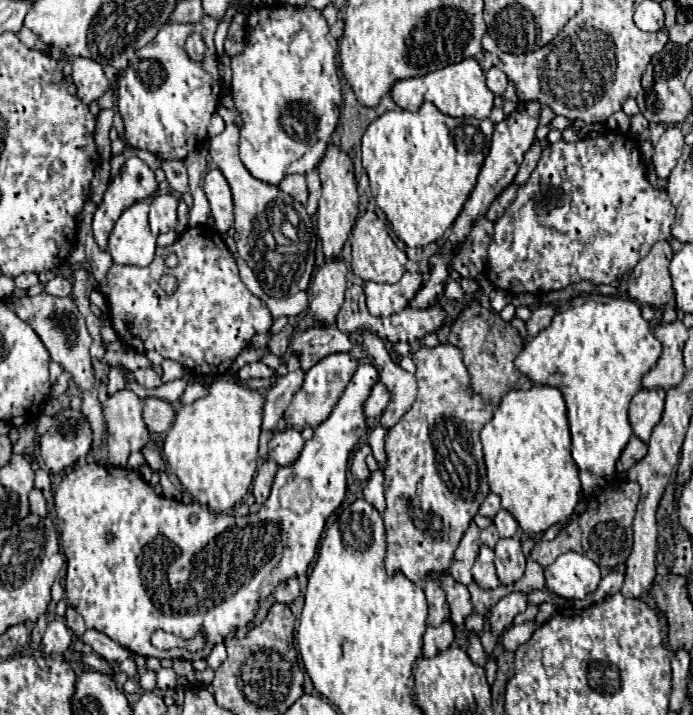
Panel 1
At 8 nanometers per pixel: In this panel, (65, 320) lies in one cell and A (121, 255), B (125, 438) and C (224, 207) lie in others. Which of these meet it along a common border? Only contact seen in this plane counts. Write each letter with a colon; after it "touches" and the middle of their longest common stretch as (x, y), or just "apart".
A: apart
B: touches (104, 423)
C: apart

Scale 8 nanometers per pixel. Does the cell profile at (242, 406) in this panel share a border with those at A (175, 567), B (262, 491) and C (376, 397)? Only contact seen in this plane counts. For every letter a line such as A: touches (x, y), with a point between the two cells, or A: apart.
A: touches (210, 508)
B: touches (252, 477)
C: apart

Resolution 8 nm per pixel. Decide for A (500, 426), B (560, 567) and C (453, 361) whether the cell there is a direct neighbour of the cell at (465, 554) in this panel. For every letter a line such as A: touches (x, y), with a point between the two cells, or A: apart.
A: apart
B: apart
C: touches (457, 546)

